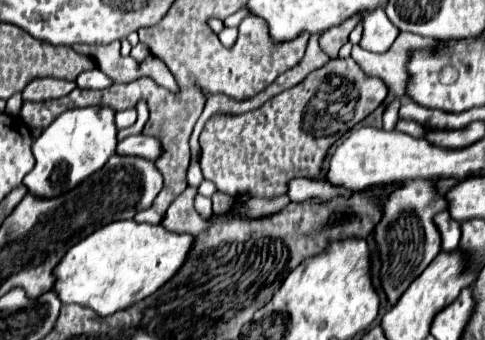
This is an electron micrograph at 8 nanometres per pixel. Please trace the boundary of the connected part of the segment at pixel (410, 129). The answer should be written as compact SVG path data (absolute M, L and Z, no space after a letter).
M402 118L396 122L396 128L394 128L394 130L406 132L406 134L410 134L410 136L418 136L418 138L422 138L422 134L426 132L426 128L420 126L418 122L414 122L414 120L402 120Z

